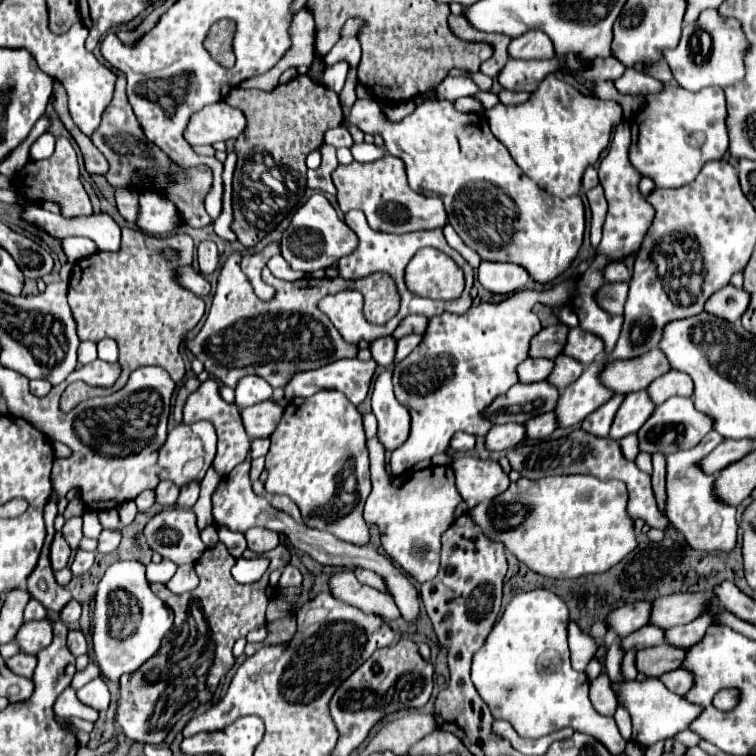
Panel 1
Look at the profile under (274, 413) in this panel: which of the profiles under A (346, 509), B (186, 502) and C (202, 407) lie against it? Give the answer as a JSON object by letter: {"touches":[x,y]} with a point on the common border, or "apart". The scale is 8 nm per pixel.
{"A":{"touches":[279,421]},"B":"apart","C":{"touches":[243,425]}}

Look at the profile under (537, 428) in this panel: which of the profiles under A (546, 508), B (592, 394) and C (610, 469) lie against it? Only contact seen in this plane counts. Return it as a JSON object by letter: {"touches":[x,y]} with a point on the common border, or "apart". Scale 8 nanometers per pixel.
{"A":"apart","B":{"touches":[555,419]},"C":{"touches":[536,440]}}

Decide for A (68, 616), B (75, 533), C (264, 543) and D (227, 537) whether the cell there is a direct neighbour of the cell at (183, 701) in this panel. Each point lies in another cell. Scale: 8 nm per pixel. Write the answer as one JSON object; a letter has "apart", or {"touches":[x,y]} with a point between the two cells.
{"A":"apart","B":"apart","C":{"touches":[272,549]},"D":{"touches":[227,549]}}

